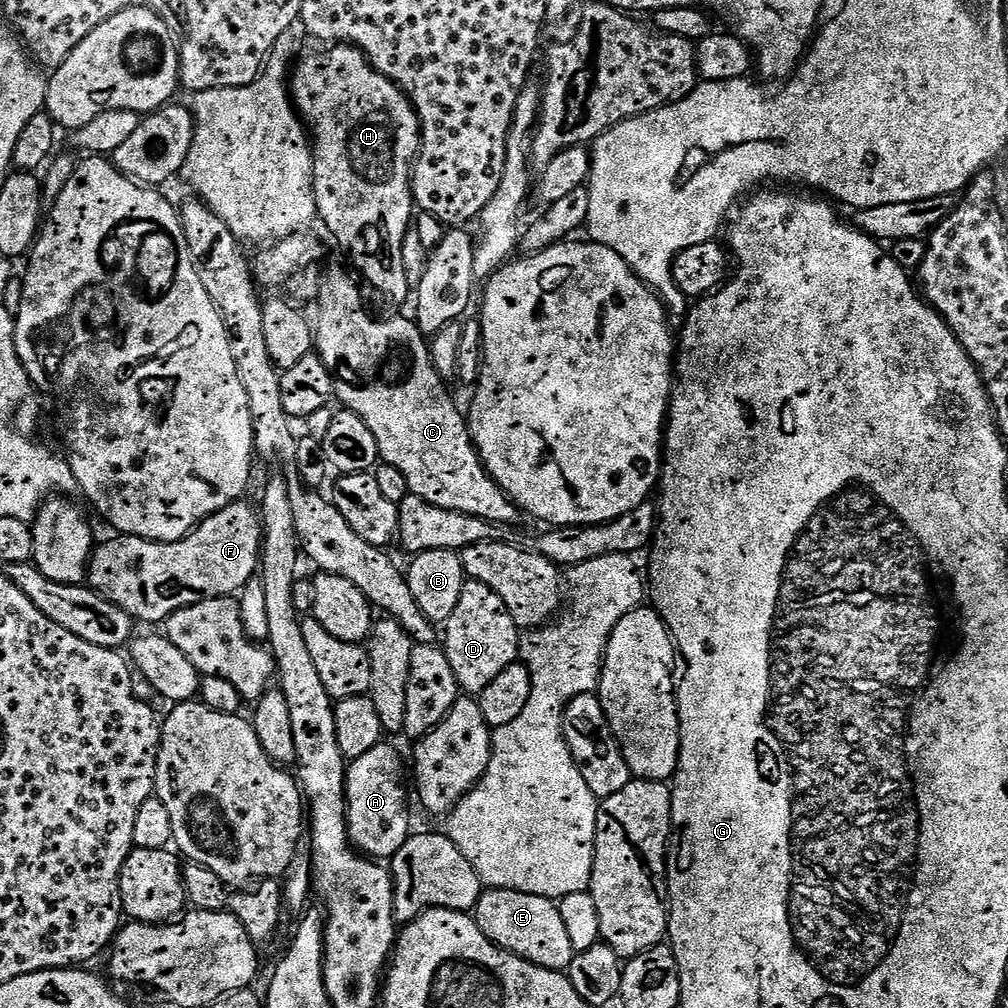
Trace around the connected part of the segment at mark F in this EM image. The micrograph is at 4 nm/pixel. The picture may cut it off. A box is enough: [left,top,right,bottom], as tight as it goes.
[86,498,264,624]

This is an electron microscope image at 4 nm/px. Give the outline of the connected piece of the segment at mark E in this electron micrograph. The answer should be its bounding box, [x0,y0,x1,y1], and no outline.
[474,888,574,972]

